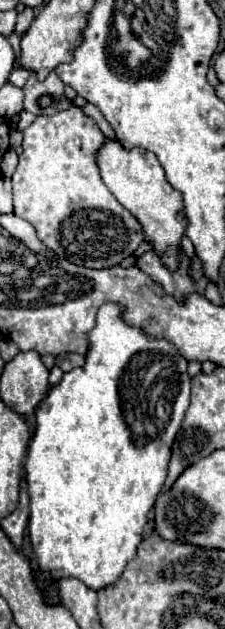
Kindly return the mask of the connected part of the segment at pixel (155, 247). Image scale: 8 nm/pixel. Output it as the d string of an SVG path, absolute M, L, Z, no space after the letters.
M106 138L106 144L98 152L98 168L102 174L104 184L110 188L110 192L116 196L116 200L132 212L132 216L142 224L144 238L150 242L152 252L156 252L162 260L162 264L168 270L178 270L180 266L180 246L182 236L188 228L186 216L180 216L182 212L182 200L180 194L166 182L164 170L156 156L142 148L126 150L122 144L112 142Z

